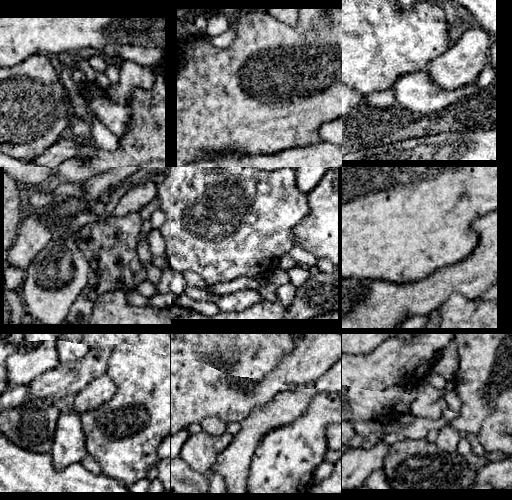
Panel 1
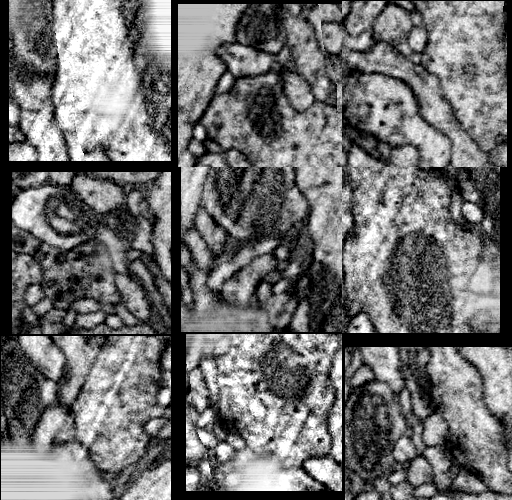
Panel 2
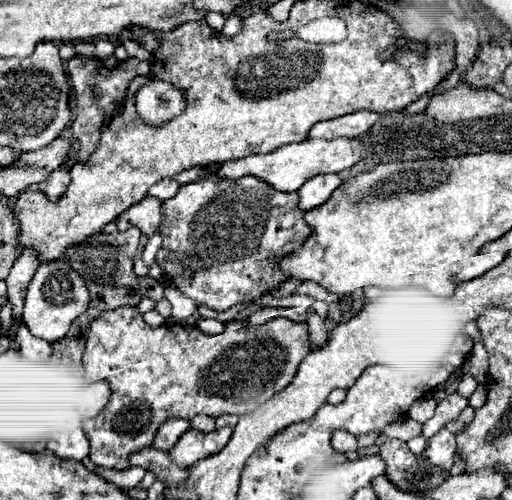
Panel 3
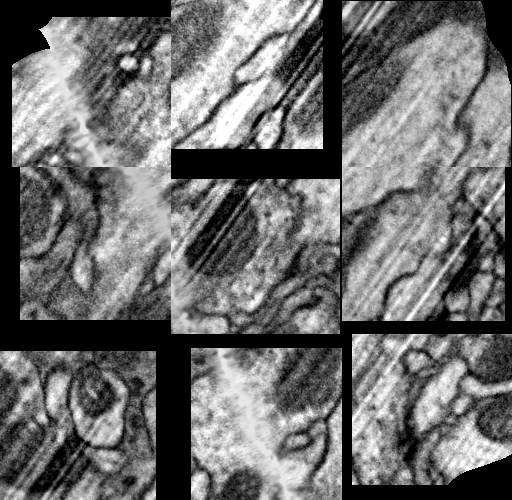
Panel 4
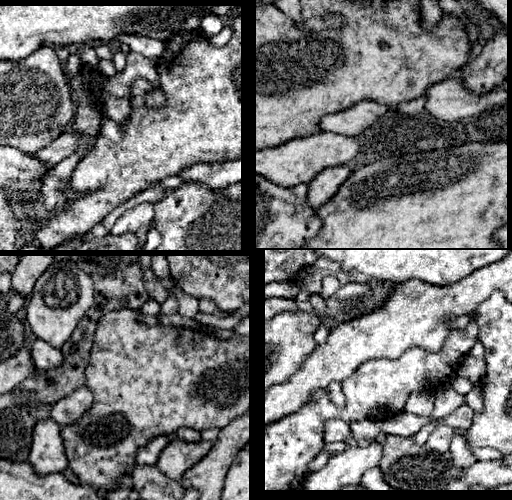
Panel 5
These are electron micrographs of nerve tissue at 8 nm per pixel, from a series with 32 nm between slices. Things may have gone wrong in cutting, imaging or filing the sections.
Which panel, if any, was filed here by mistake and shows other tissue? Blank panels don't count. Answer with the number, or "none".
none

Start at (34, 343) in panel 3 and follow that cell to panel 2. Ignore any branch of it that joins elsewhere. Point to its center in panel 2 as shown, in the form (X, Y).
(332, 35)

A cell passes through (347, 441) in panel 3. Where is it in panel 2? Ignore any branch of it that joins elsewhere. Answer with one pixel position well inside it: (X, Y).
(404, 160)

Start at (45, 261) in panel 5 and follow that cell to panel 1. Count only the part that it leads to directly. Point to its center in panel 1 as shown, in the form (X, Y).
(34, 236)

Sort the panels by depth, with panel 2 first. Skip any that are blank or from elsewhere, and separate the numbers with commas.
2, 1, 5, 4, 3

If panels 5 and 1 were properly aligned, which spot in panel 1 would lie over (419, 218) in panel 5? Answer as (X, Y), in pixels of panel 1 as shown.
(393, 211)

